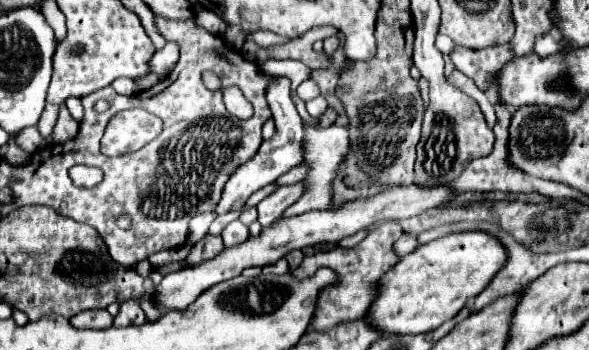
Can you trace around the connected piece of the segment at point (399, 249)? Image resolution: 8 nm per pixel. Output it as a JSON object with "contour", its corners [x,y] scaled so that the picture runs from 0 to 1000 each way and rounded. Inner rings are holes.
{"contour":[[[686,666],[686,671],[669,694],[669,717],[672,717],[676,734],[686,734],[686,729],[699,723],[703,711],[706,711],[706,683],[703,683],[699,671],[693,671],[693,666]]]}

